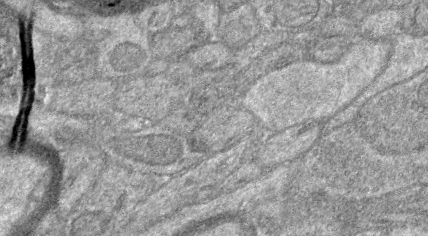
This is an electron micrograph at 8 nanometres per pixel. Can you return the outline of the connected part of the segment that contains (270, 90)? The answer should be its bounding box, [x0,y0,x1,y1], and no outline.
[239,38,392,133]

